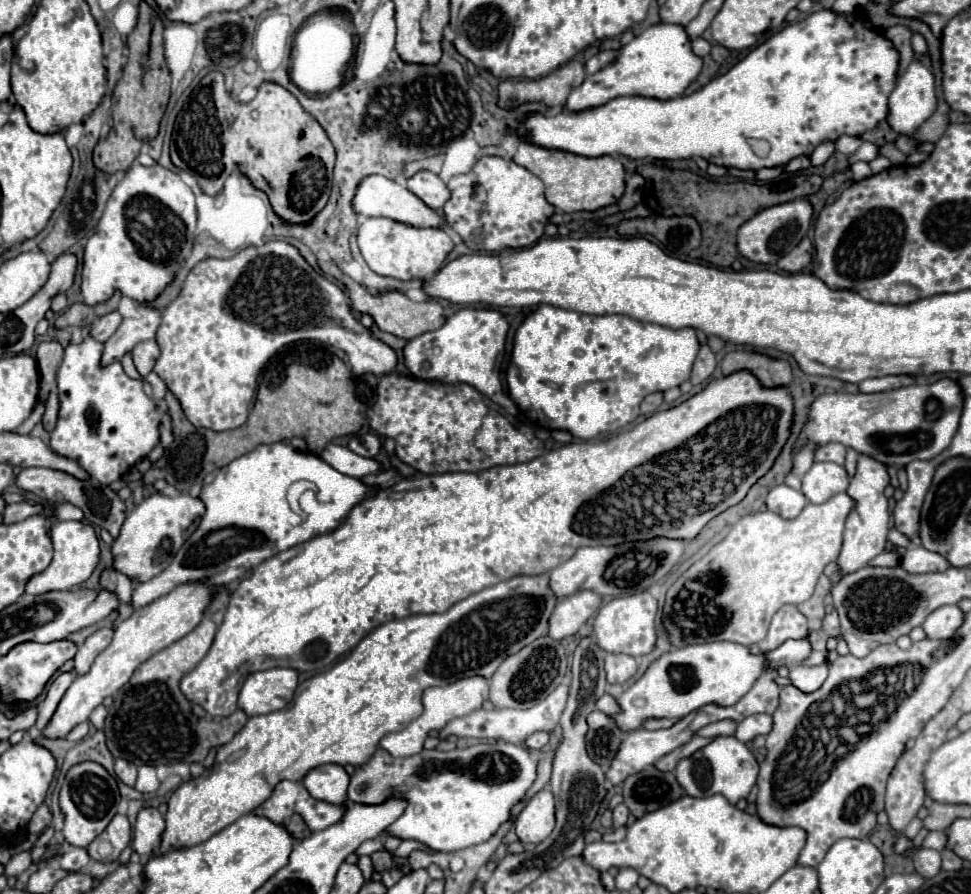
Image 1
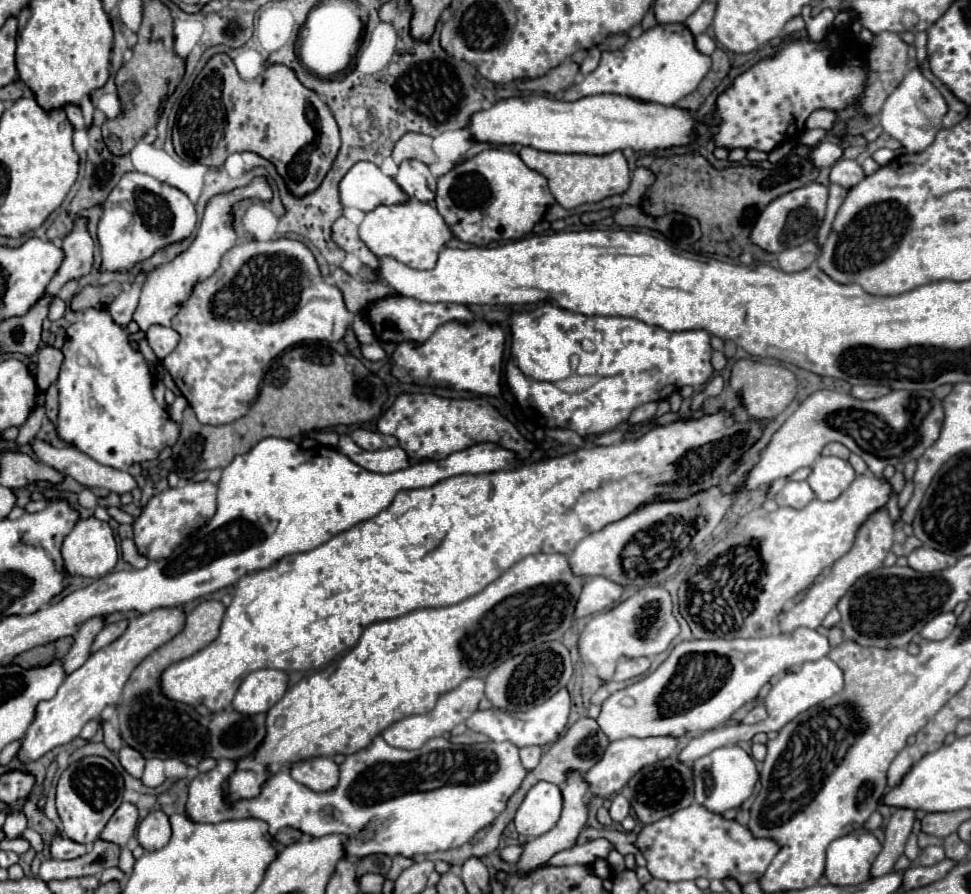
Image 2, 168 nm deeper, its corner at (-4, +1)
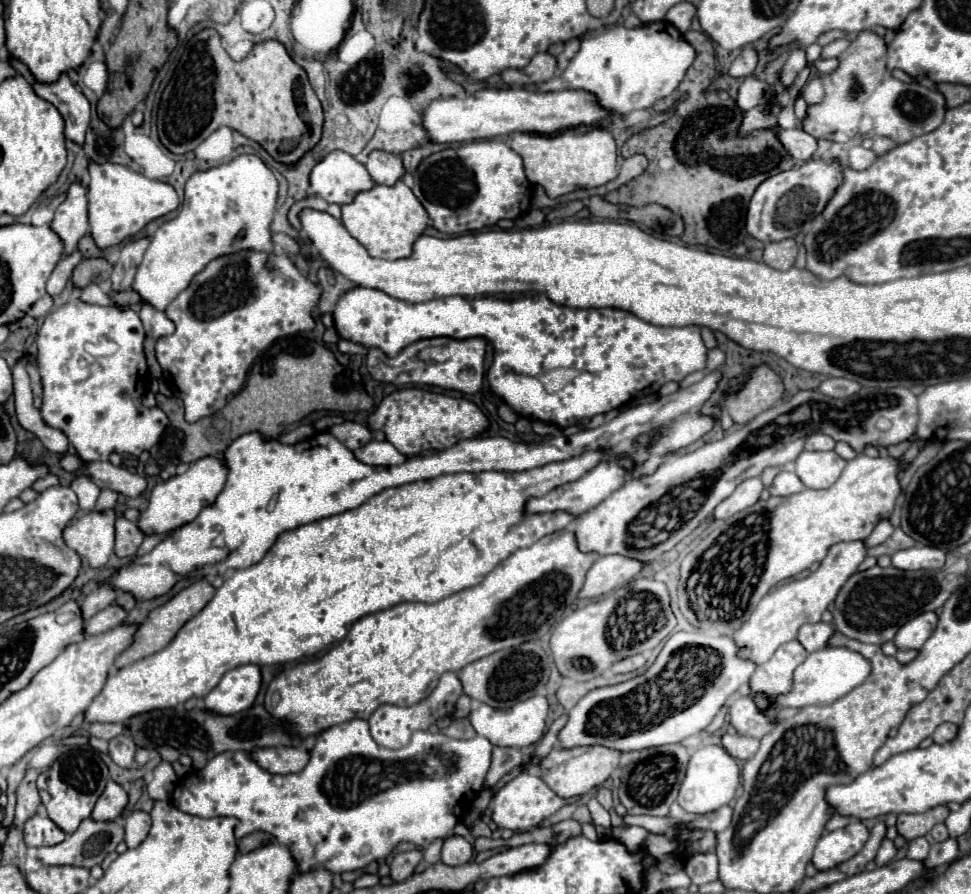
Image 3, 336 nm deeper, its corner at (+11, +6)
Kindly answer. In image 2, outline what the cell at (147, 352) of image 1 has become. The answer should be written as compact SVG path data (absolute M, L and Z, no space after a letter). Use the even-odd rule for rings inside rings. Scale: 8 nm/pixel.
M151 325L151 329L147 329L147 341L149 341L151 349L155 351L155 355L159 359L165 359L177 347L179 333L175 333L175 329L171 329L171 327Z

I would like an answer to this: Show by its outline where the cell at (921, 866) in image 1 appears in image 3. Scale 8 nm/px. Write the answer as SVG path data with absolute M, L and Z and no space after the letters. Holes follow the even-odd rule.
M914 838L910 844L908 844L908 858L912 860L924 860L924 856L928 856L928 850L930 850L930 844L926 842L926 838Z

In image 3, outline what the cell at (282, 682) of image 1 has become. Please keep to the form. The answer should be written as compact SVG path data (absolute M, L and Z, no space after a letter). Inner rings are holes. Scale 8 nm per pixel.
M254 664L238 666L226 672L220 684L204 698L204 704L210 712L236 714L244 708L250 708L258 696L262 684L260 668Z

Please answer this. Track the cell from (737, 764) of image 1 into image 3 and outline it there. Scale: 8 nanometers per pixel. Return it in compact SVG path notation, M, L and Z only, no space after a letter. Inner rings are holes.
M704 746L698 748L688 762L686 778L678 794L678 804L692 814L708 814L712 810L718 810L720 806L726 806L734 798L738 786L740 786L740 768L736 760L722 746Z

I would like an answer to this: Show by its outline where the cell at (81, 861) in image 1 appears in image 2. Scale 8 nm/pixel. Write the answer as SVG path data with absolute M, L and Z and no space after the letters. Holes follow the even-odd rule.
M59 833L51 841L51 857L53 859L75 859L75 857L81 857L85 853L87 853L85 845L75 843L67 837L59 837Z

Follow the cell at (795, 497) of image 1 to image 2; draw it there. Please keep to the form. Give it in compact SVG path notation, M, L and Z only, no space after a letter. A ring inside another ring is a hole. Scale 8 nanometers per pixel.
M789 481L781 493L777 495L777 505L787 505L787 507L805 507L809 501L815 499L813 489L809 487L807 481Z

